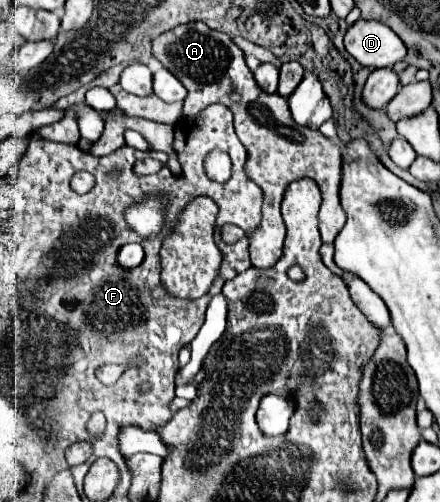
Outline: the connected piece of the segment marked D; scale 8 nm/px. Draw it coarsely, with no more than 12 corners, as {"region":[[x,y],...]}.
{"region":[[359,18],[345,50],[367,68],[403,60],[403,40],[383,22]]}

